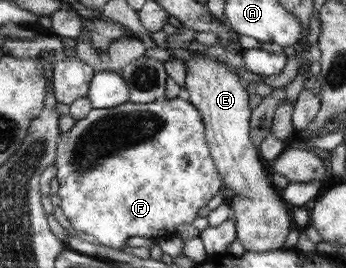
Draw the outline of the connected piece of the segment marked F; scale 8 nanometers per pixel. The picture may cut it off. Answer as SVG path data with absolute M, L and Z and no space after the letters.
M184 95L172 99L164 98L152 103L132 103L128 101L123 105L108 109L96 109L93 107L92 111L84 119L76 120L70 130L62 132L57 146L59 147L59 153L56 158L56 167L58 169L56 177L60 185L55 197L57 204L64 211L75 230L88 233L88 235L94 236L99 243L116 250L123 249L125 245L128 245L131 238L164 237L164 235L174 233L174 229L178 225L182 225L182 223L192 224L192 221L198 217L198 209L210 202L210 199L220 191L220 185L222 185L221 173L211 155L209 143L207 142L206 123L204 123L203 115L199 108L196 108L195 104L186 99Z

